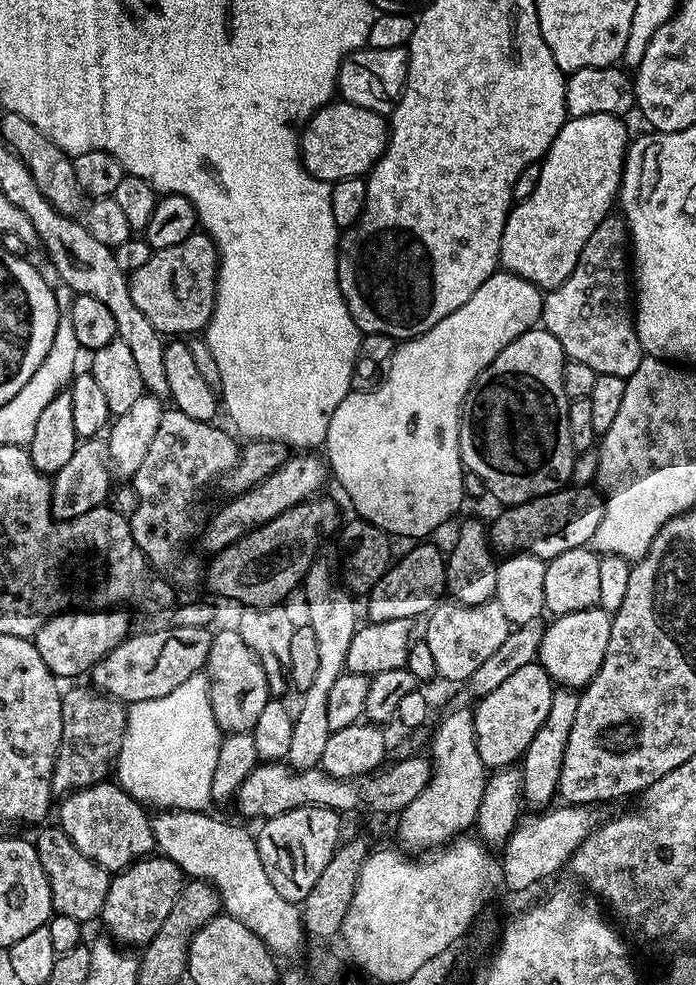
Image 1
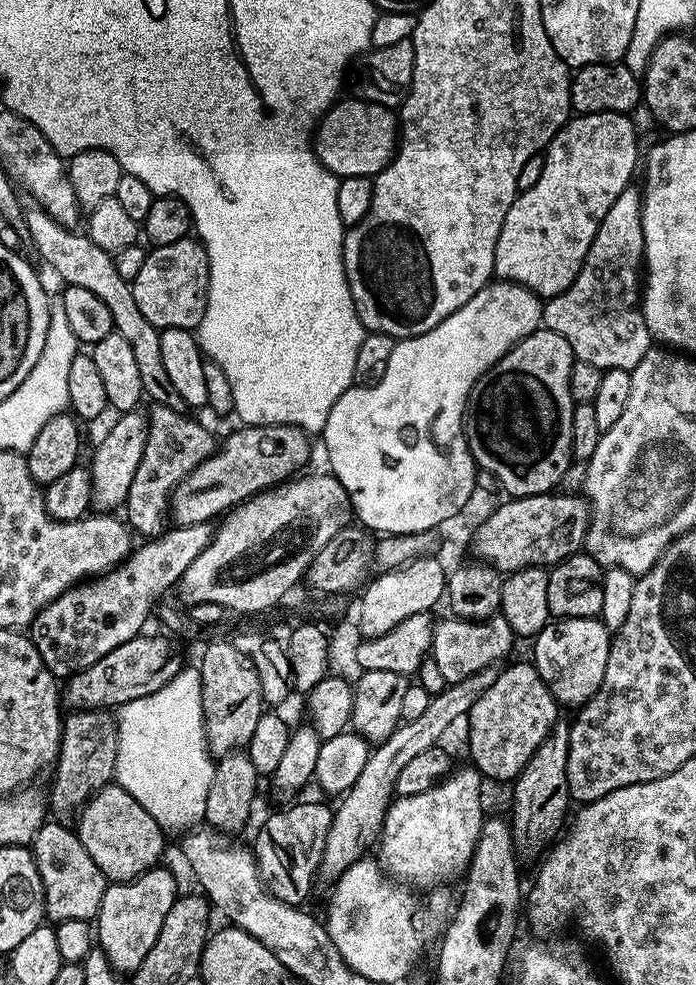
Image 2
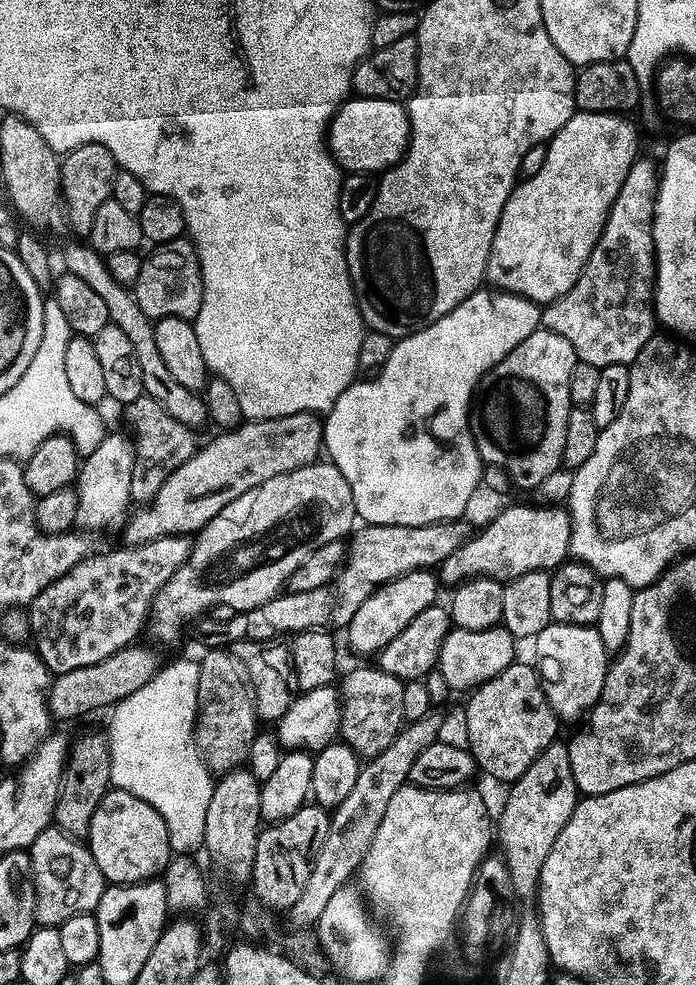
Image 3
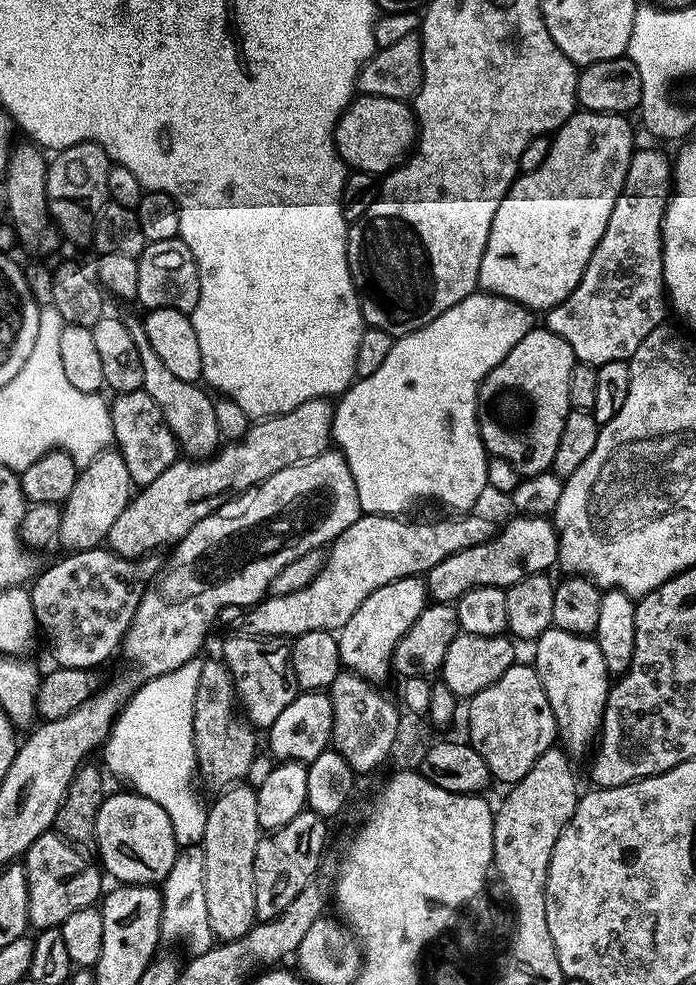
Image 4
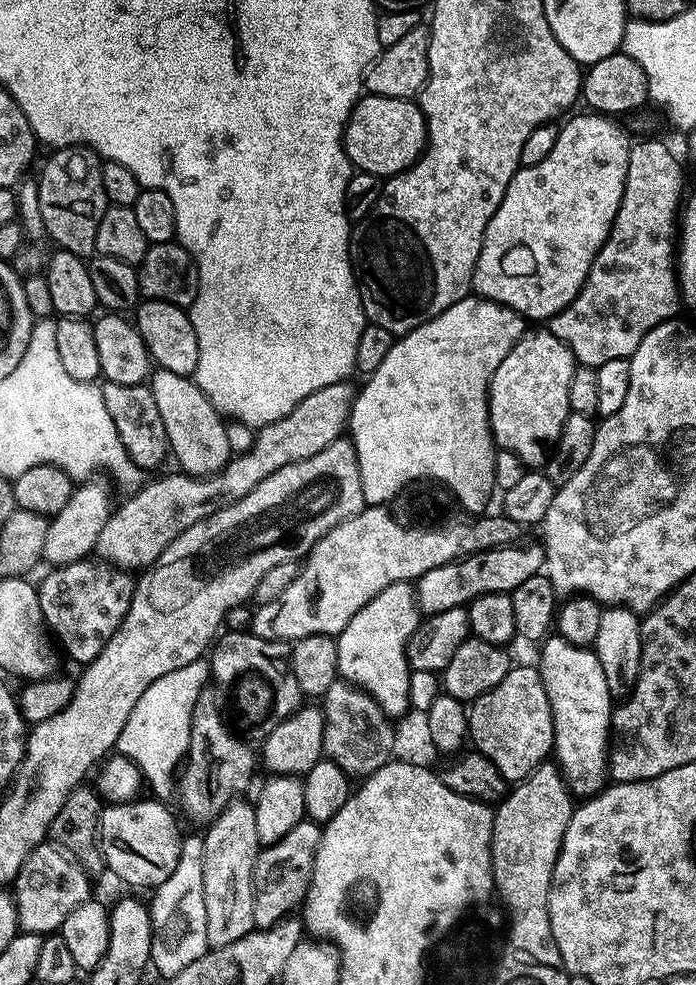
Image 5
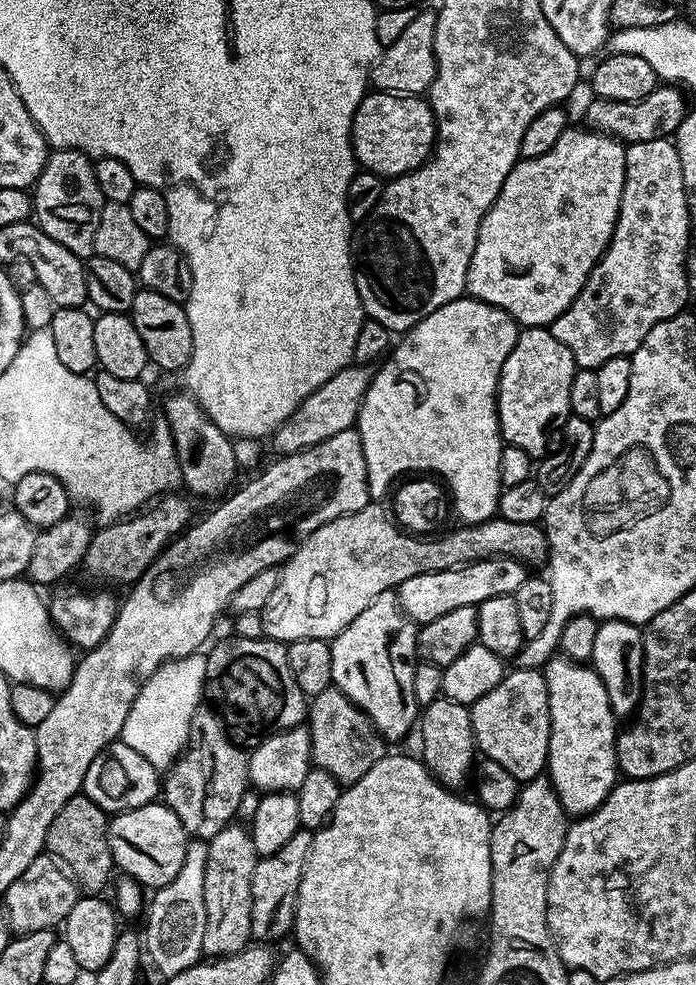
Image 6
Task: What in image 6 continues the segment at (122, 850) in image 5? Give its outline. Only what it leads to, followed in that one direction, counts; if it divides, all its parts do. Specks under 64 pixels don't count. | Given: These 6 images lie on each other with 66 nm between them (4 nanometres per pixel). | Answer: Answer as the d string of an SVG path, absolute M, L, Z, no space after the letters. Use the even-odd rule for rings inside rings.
M163 802L138 806L138 810L117 812L108 822L108 845L113 865L120 868L125 877L135 880L148 890L166 886L182 870L182 858L186 858L188 831L178 822L178 814Z

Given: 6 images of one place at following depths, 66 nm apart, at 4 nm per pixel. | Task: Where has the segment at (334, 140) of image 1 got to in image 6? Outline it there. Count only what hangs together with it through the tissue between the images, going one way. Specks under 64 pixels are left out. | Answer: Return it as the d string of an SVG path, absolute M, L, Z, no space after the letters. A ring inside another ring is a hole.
M369 91L360 101L352 119L352 155L361 169L376 172L382 178L405 176L419 168L436 147L436 116L423 95L405 96L394 92Z

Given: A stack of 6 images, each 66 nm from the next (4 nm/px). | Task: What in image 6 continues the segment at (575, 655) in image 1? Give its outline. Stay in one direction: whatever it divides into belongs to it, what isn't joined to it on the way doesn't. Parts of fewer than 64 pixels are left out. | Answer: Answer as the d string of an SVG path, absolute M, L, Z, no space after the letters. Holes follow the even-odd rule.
M557 654L542 669L544 681L550 698L550 746L546 775L567 815L572 818L587 816L612 793L618 783L618 765L616 762L616 737L618 718L612 713L610 698L602 678L598 678L595 668L579 660L569 660L563 654Z

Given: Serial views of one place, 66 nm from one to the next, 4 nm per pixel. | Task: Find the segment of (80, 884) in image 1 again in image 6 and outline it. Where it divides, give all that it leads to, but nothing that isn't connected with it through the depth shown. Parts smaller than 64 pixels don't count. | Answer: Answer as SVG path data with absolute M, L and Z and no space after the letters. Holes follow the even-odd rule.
M42 854L30 862L30 867L2 894L3 912L8 916L8 927L17 937L34 931L59 929L64 920L74 910L78 889L71 876L59 860L51 854Z

